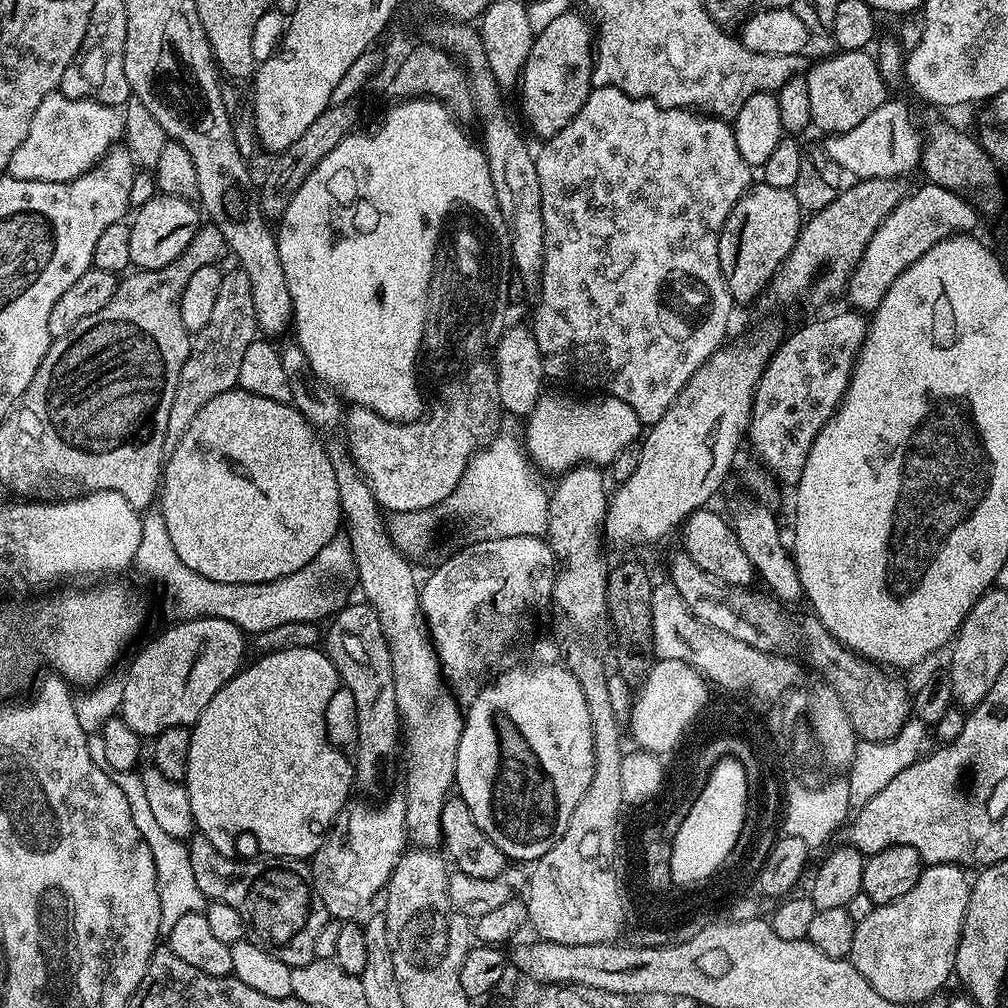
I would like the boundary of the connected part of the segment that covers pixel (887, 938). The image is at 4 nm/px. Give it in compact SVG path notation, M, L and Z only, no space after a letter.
M955 864L929 865L921 871L918 882L906 894L902 894L901 898L895 899L894 902L873 907L869 917L856 924L848 958L882 998L894 1002L897 1006L912 1002L922 1004L937 995L948 978L951 979L955 971L957 946L971 892L969 877L966 878L964 872L963 867Z

